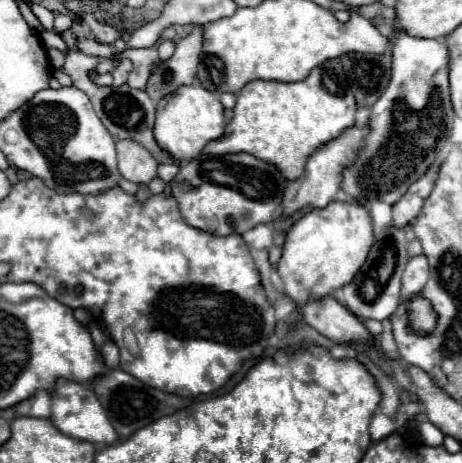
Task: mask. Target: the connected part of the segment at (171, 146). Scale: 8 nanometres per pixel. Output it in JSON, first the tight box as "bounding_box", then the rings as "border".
{"bounding_box":[155,84,225,160],"border":[[[199,84],[183,86],[175,94],[165,96],[157,102],[157,120],[155,120],[155,140],[177,160],[193,160],[207,146],[207,142],[223,136],[225,116],[219,98],[213,92],[207,92]]]}

